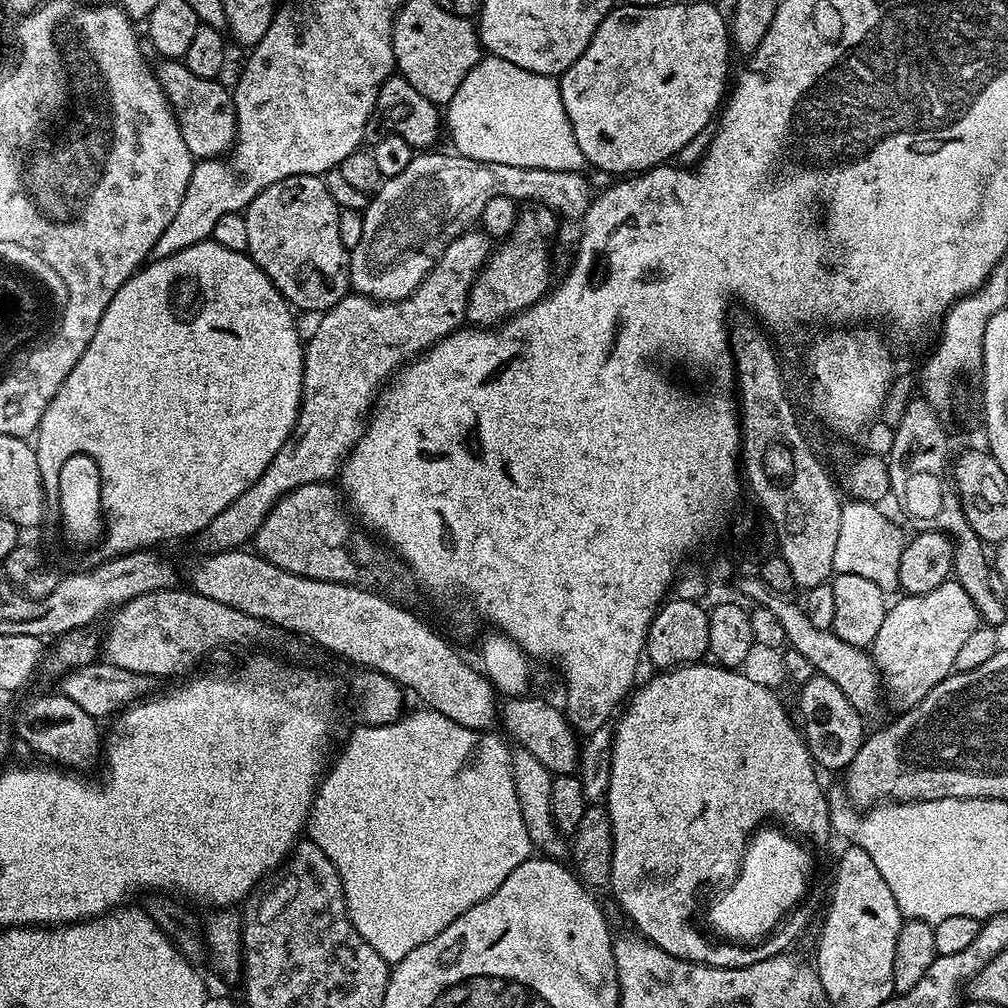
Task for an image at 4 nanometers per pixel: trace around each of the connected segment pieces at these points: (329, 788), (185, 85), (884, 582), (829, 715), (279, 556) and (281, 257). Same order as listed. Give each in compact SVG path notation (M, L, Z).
M409 711L389 724L361 723L360 728L354 729L344 744L344 753L321 779L316 796L312 799L312 810L306 825L307 837L315 842L322 854L326 854L326 858L330 858L330 862L334 862L342 878L344 901L352 925L358 930L358 934L362 934L362 938L366 938L366 942L370 942L370 946L374 946L374 950L378 950L380 957L392 966L406 958L410 950L422 946L422 942L430 942L434 934L442 934L442 930L446 930L450 922L466 914L470 906L478 906L478 902L490 898L490 894L494 894L494 890L498 890L498 886L502 886L502 882L510 878L512 871L529 860L534 852L530 834L526 834L526 822L522 822L522 810L518 808L510 748L495 736L495 731L470 730L466 726L458 726L458 722L437 712L420 711L424 712Z
M164 60L161 65L155 69L156 80L172 105L176 121L180 123L186 150L190 150L197 161L223 157L236 143L236 107L232 92L224 89L219 79L198 78L198 74L190 74L180 60Z
M849 499L842 510L842 527L838 529L838 543L834 545L833 573L862 574L862 578L874 582L886 594L900 588L898 566L902 558L902 550L906 536L896 529L892 520L887 520L880 513L881 509L865 500Z
M813 674L810 682L799 685L798 692L800 716L805 720L805 724L802 724L802 735L813 761L821 769L829 768L832 772L839 773L847 769L854 754L858 754L864 744L865 717L858 710L854 710L854 706L850 706L850 698L846 698L846 694L842 694L842 690L838 690L838 686L834 686L834 682L830 682L830 678L825 676Z
M328 482L311 484L283 496L274 510L266 514L262 526L258 526L254 537L256 555L295 576L355 585L356 556L352 553L352 524L348 521L349 513L340 509L336 501L337 489L332 489L332 486Z
M291 176L266 186L244 209L247 253L293 309L323 314L349 295L350 249L338 238L340 207L318 176Z

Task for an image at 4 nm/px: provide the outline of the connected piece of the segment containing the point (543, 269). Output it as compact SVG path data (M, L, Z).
M547 210L532 211L536 212L521 211L519 213L516 225L512 228L512 232L508 236L505 236L503 240L499 241L499 243L497 243L495 247L491 249L488 261L484 263L484 269L478 273L476 276L476 281L472 283L472 289L468 295L468 314L466 317L467 323L469 325L478 328L491 328L493 326L499 326L503 324L504 321L508 320L511 316L515 316L516 313L521 312L522 310L526 310L530 306L534 306L541 298L543 298L543 296L548 295L550 291L550 283L548 284L548 279L550 279L552 276L552 239L554 239L556 236L556 223L558 223L558 217L556 213L549 212Z

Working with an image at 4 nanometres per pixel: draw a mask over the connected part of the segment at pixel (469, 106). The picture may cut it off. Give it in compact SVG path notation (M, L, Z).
M485 55L474 66L474 70L462 78L462 86L458 86L454 98L446 106L446 132L452 135L451 147L455 155L478 162L551 172L583 173L586 168L582 149L578 147L578 138L574 138L574 130L570 126L570 118L566 118L566 106L562 106L557 77L522 70L522 66L506 62L506 58Z

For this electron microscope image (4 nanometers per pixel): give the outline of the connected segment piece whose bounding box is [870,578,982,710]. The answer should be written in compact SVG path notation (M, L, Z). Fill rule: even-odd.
M955 578L944 580L926 594L904 594L901 597L897 604L895 601L889 607L886 618L882 618L882 627L878 630L878 638L874 638L870 655L881 674L887 695L889 692L893 702L901 704L899 707L907 710L922 698L926 698L926 694L930 694L930 690L934 690L934 686L938 686L938 682L942 682L957 667L956 659L959 658L960 651L967 646L968 639L976 632L976 627L981 627L982 621L974 602L970 600L970 594L962 590L959 580Z

